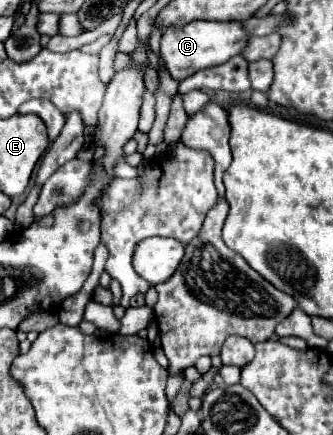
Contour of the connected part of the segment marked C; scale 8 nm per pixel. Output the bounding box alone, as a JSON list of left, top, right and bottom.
[159,20,249,80]

